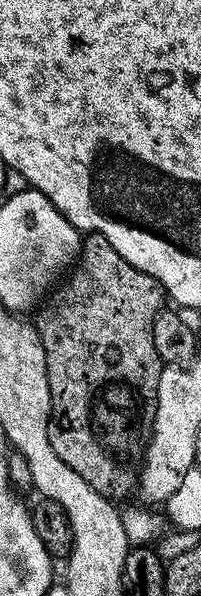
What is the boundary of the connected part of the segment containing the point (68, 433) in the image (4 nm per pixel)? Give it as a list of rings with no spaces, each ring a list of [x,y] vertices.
[[[95,232],[89,233],[81,241],[80,253],[59,286],[60,290],[53,289],[47,295],[46,301],[39,307],[40,315],[34,318],[36,331],[42,340],[42,348],[46,352],[46,376],[50,384],[50,400],[52,401],[52,416],[48,420],[50,448],[54,448],[54,452],[58,452],[58,457],[66,460],[66,464],[70,464],[70,468],[74,468],[74,472],[78,472],[78,476],[82,476],[82,480],[86,480],[86,484],[93,486],[103,498],[109,500],[124,498],[131,490],[133,493],[137,489],[138,475],[144,461],[144,449],[148,446],[148,436],[152,433],[152,425],[156,419],[156,389],[165,365],[160,361],[158,348],[154,348],[154,320],[166,306],[164,287],[154,276],[134,268],[134,264],[118,256],[110,240],[106,240],[106,236]]]

